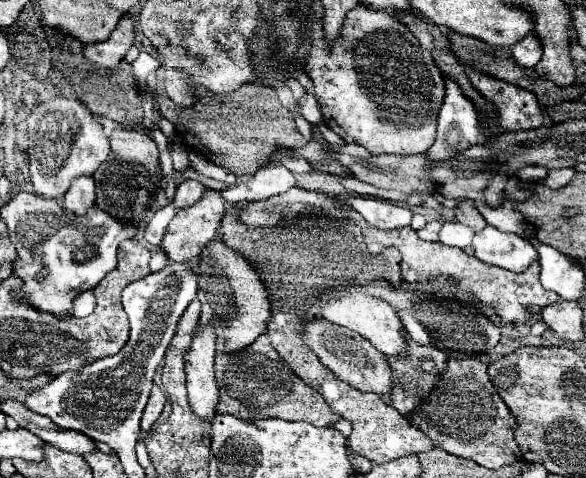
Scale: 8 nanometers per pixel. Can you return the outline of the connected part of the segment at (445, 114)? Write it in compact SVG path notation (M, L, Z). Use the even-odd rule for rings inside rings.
M445 77L445 99L439 111L437 139L427 151L431 161L451 159L479 141L479 115L471 99L467 99L459 85Z

